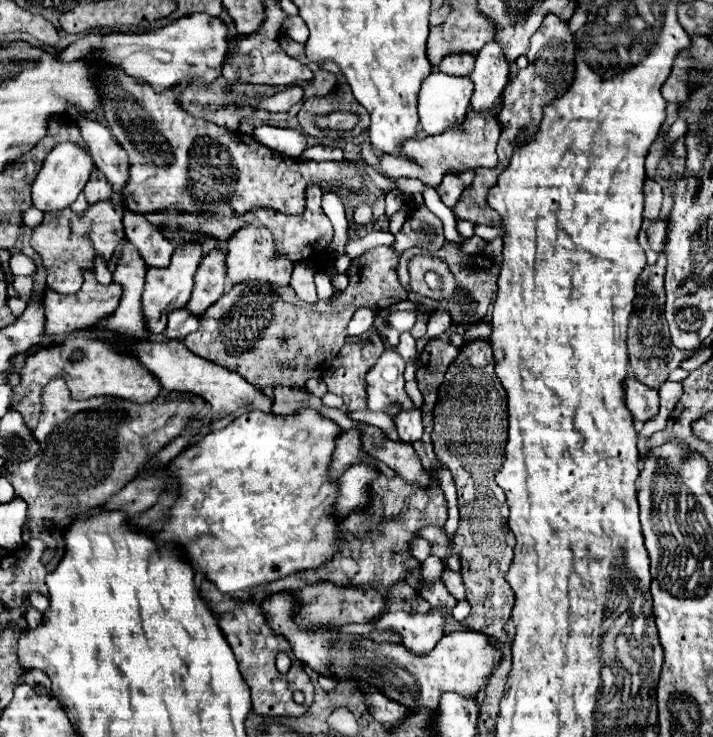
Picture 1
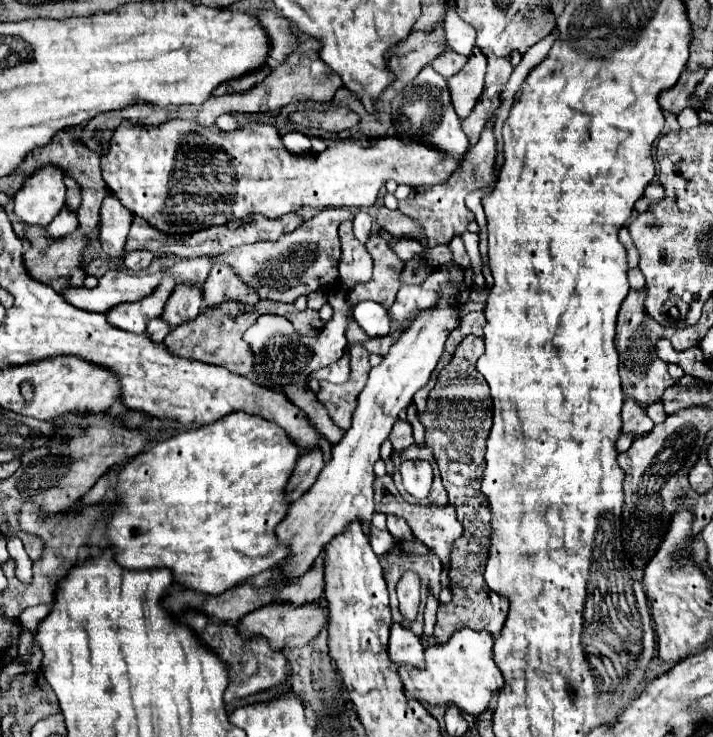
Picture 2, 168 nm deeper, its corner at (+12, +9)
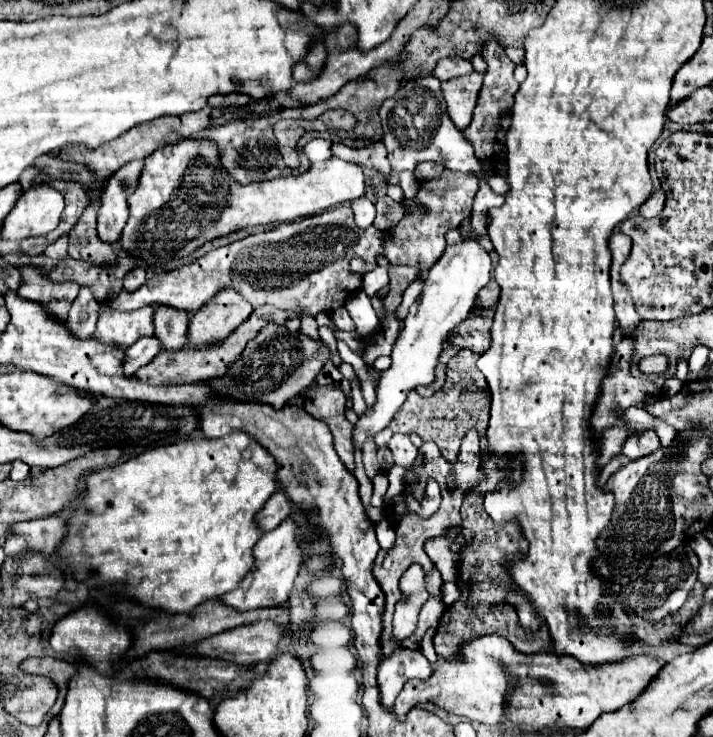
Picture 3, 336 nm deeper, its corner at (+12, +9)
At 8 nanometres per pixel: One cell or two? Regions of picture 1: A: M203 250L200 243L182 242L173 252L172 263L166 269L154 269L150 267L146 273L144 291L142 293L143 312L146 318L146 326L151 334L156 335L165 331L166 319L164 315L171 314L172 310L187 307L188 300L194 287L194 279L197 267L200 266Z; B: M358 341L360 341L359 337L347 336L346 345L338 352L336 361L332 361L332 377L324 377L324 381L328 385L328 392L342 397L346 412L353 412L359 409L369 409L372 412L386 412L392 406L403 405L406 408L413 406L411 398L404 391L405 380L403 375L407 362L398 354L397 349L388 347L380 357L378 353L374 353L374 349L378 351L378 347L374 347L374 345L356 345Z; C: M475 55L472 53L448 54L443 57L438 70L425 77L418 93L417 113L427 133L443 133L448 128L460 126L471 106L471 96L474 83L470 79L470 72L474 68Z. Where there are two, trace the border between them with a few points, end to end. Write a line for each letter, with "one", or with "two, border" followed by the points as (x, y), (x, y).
A: one
B: two, border (380, 357), (364, 375), (366, 383), (365, 406), (367, 408)
C: two, border (438, 70), (448, 74), (468, 76)

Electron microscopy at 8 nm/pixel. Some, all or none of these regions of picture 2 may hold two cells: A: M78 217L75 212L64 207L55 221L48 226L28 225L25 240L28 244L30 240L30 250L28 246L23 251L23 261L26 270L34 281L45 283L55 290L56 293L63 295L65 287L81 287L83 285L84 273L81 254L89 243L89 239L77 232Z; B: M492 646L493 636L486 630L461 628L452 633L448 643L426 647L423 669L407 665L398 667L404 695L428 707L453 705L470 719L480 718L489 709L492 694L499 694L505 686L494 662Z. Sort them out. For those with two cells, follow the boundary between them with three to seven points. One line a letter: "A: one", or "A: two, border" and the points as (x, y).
A: two, border (45, 227), (45, 233), (51, 238), (64, 237), (74, 230), (76, 231)
B: one

